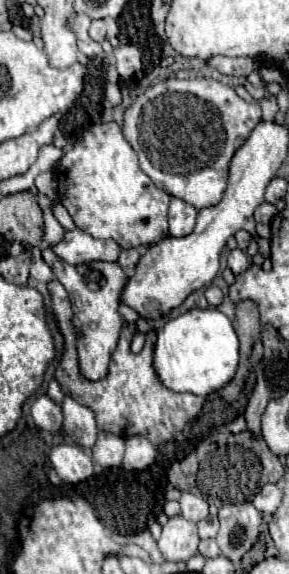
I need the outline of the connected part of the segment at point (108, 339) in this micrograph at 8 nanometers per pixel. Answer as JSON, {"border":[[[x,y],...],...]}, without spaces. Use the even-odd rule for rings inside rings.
{"border":[[[43,249],[43,259],[45,263],[51,267],[53,275],[57,281],[63,283],[63,287],[69,293],[71,299],[71,307],[73,307],[73,325],[75,325],[75,333],[77,333],[77,355],[79,355],[79,371],[81,377],[87,381],[99,381],[107,377],[107,369],[109,369],[109,361],[111,361],[111,353],[117,347],[121,329],[123,329],[123,315],[119,313],[119,295],[127,283],[127,275],[123,271],[123,267],[119,263],[85,263],[85,265],[67,265],[63,263],[51,249]]]}

